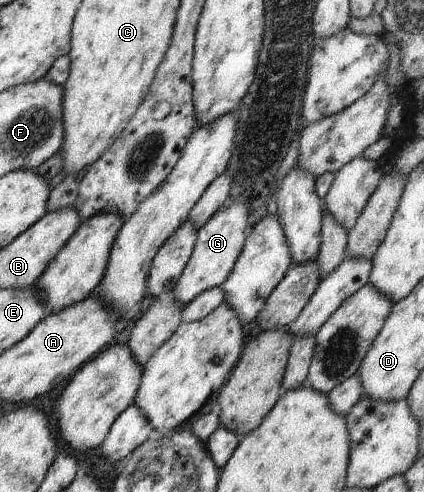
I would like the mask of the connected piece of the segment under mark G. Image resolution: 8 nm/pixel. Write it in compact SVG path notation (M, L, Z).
M240 196L229 207L214 213L213 217L210 217L209 221L206 221L206 224L199 229L193 253L179 276L175 289L171 292L174 299L180 303L181 309L191 303L200 293L220 287L229 277L237 258L244 249L244 241L248 237L248 232L251 230L249 215L250 207Z

